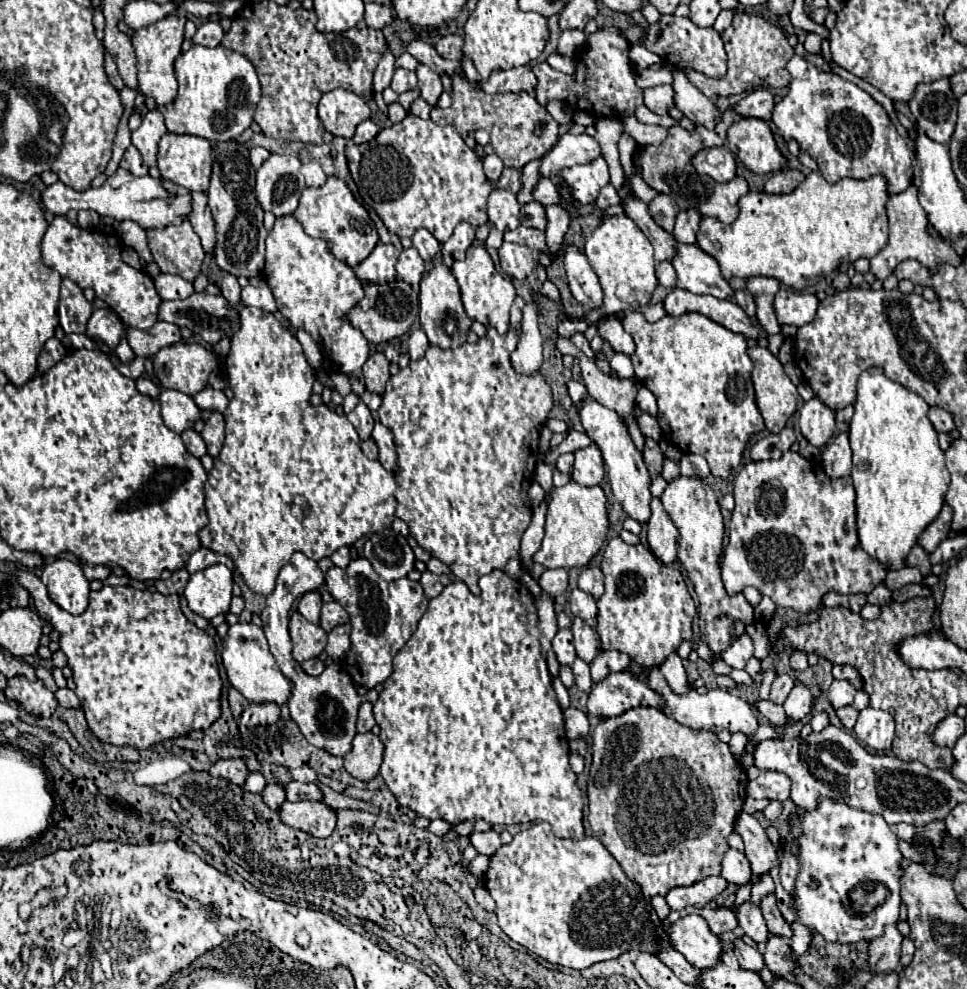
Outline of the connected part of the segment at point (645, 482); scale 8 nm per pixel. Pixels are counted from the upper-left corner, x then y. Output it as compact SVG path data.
M589 395L577 407L577 413L579 413L579 419L581 419L581 425L583 425L585 433L593 439L593 443L603 453L605 469L607 469L615 499L621 503L621 507L625 509L625 513L629 517L633 517L639 523L645 523L649 519L649 515L651 515L651 509L649 509L649 503L651 503L651 493L649 493L651 477L649 477L649 471L647 471L647 467L643 463L641 451L633 445L633 441L629 437L627 427L623 425L623 421L619 419L619 415L615 411L603 407L601 403L597 403Z

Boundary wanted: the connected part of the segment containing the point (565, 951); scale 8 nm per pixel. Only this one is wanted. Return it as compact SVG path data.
M537 821L527 831L517 833L509 845L503 845L491 857L491 867L485 875L487 889L497 903L495 913L499 917L499 927L515 943L553 965L587 969L593 963L615 959L629 949L641 949L655 955L659 947L671 947L667 931L649 899L643 897L641 887L627 879L619 863L611 859L611 853L595 837L559 839L553 835L549 823Z

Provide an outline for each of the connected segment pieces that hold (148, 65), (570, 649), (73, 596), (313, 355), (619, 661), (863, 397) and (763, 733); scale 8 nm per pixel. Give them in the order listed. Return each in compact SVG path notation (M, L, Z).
M167 15L149 27L135 29L131 35L135 53L137 53L137 77L139 77L139 89L145 97L153 97L159 105L167 105L177 95L177 79L173 75L173 61L181 53L181 43L185 39L185 17Z
M559 629L557 635L553 637L553 651L559 659L561 665L571 665L577 657L575 647L573 647L573 635L571 629Z
M55 559L43 567L41 581L49 591L49 599L71 615L81 615L89 603L89 581L81 567L69 559Z
M295 329L295 337L299 339L299 343L303 345L303 351L305 351L305 357L309 361L311 367L321 367L321 361L323 361L323 355L315 343L315 339L305 331L305 329Z
M601 651L591 663L591 679L593 683L603 681L611 671L625 671L629 667L629 657L619 651Z
M879 367L859 375L855 415L849 423L859 543L891 571L905 565L905 555L921 531L939 515L951 483L927 413L929 405L917 393L891 381Z
M761 725L759 727L759 731L751 737L751 739L773 739L773 737L779 737L779 739L783 739L785 737L785 733L777 733L777 729L773 727L773 725Z

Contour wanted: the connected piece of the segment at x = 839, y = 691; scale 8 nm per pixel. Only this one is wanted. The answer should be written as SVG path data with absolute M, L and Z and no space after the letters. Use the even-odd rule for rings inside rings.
M833 681L831 689L829 689L829 701L835 709L839 709L845 705L851 705L855 693L857 693L857 689L849 681Z

